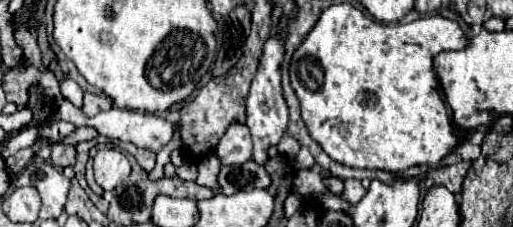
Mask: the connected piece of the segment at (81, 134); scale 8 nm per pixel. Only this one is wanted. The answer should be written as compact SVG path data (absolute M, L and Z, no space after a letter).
M76 128L70 136L58 140L58 142L64 142L64 144L70 144L70 146L78 146L80 142L86 142L86 140L92 140L96 138L98 132L94 128Z

